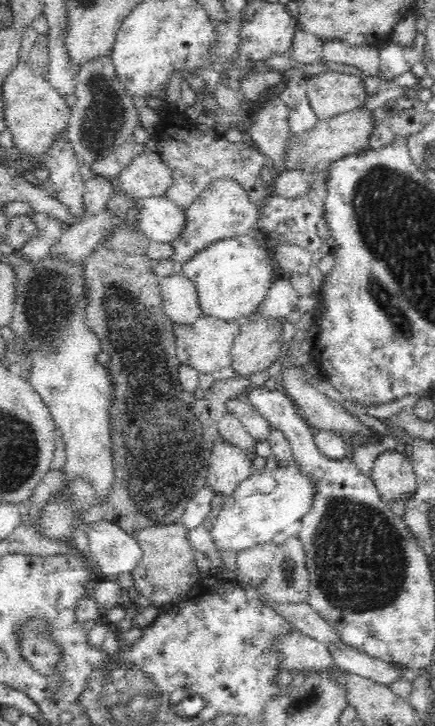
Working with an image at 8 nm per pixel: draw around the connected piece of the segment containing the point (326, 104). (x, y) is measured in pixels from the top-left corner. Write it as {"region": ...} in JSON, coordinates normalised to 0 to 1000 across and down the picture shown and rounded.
{"region":[[[749,96],[708,110],[708,134],[731,163],[754,163],[832,147],[846,127],[825,102]]]}

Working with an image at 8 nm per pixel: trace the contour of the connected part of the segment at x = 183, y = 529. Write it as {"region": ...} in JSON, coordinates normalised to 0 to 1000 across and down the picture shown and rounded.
{"region":[[[416,719],[322,730],[306,740],[329,758],[329,766],[317,782],[301,791],[313,813],[343,826],[345,833],[368,837],[400,822],[439,818],[441,810],[469,796],[467,785],[451,775],[437,730]]]}

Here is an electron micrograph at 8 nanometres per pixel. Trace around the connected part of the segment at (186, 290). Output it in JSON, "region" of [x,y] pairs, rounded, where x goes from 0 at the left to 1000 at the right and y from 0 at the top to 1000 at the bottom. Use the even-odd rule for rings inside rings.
{"region":[[[409,377],[405,382],[366,383],[375,427],[405,449],[439,449],[457,444],[462,428],[441,390]]]}

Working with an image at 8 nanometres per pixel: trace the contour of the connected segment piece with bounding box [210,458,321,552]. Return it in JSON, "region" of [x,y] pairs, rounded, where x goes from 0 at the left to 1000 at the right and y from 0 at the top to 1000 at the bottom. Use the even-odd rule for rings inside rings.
{"region":[[[685,632],[655,640],[623,638],[618,649],[637,664],[634,671],[614,680],[593,678],[589,660],[602,650],[584,649],[575,658],[552,664],[515,690],[487,725],[487,741],[501,758],[566,758],[582,752],[625,745],[639,733],[683,738],[697,729],[697,713],[726,697],[726,683],[736,679],[736,660],[717,649],[701,649]]]}

